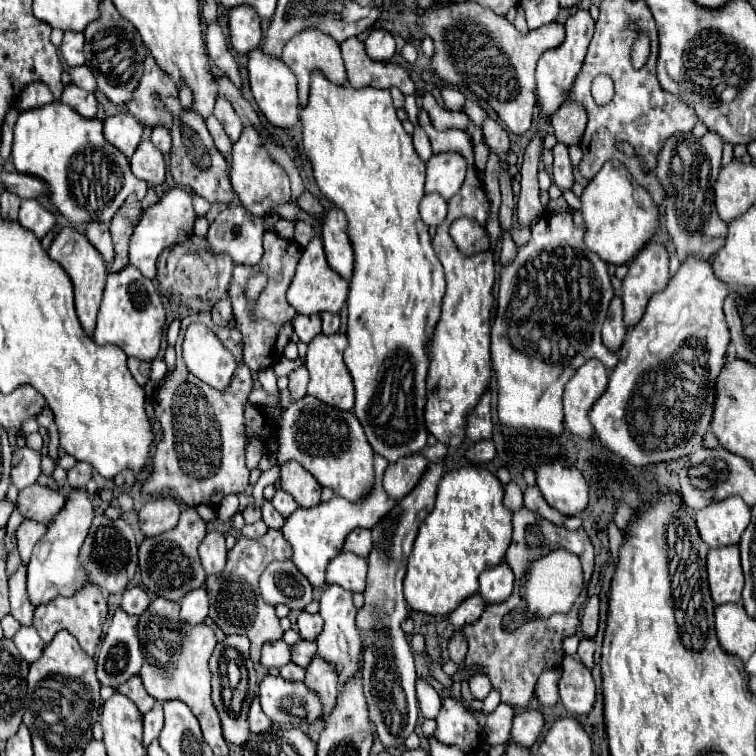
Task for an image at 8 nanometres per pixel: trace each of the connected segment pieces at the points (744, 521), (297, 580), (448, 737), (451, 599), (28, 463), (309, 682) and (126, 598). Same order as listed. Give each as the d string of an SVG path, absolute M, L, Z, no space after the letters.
M728 497L696 511L700 537L708 547L736 545L750 523L750 507L740 497Z
M272 561L260 577L260 593L266 603L270 605L284 603L292 611L302 611L312 601L312 585L306 581L306 577L298 569L294 569L292 561Z
M448 697L446 701L442 701L442 709L440 709L440 713L436 715L436 723L438 723L438 727L436 727L434 737L436 737L440 743L444 743L444 745L456 745L456 747L460 747L464 753L474 753L474 751L476 751L476 747L478 747L478 737L480 737L480 735L478 735L478 719L474 717L472 711L466 709L464 703L460 703L460 701L452 699L452 697Z
M470 465L442 477L436 505L420 525L408 559L404 597L412 611L450 613L460 601L478 591L478 575L504 559L512 539L512 513L502 505L502 495L502 483L488 469Z
M22 447L14 457L12 465L12 483L22 491L28 485L34 485L40 475L40 453Z
M314 657L306 669L306 687L322 701L322 721L328 719L328 715L334 711L334 703L338 699L338 681L336 671L332 665L328 665L322 657Z
M130 587L130 589L126 589L124 595L122 595L122 603L120 603L122 611L126 611L128 615L140 615L140 613L146 611L148 605L150 605L150 597L148 597L148 593L146 593L144 589L140 589L140 587Z

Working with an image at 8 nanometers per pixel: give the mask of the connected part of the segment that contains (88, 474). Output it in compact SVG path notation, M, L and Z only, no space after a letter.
M80 461L68 471L68 485L72 489L84 489L90 479L92 479L92 467L88 463Z

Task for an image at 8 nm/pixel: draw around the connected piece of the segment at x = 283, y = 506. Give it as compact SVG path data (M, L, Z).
M278 489L276 495L274 495L274 499L272 499L272 505L276 507L276 511L282 517L288 517L290 515L290 509L292 509L292 505L296 505L296 501L288 493L284 493L282 489Z

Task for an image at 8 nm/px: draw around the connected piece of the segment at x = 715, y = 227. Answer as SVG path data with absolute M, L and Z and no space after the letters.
M712 131L704 137L676 133L666 141L662 153L658 153L654 175L658 175L660 185L666 189L666 229L676 245L680 261L688 255L698 255L702 259L712 257L722 249L728 235L728 225L718 217L714 207L714 181L720 171L720 159L722 139Z

